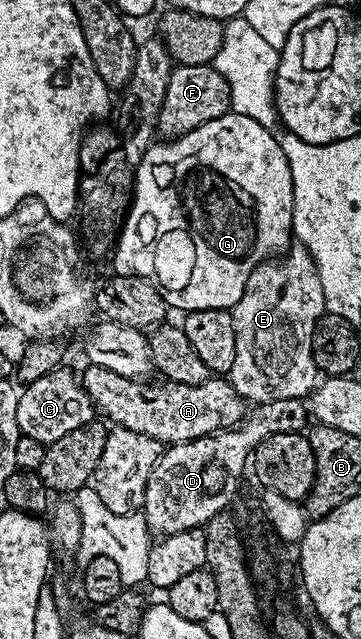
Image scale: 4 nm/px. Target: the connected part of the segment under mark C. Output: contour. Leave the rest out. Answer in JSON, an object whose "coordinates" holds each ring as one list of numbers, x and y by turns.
{"coordinates":[[64,366,53,369,33,384,27,385,18,398,18,426,20,435,29,436,44,445,58,442,62,434,78,430,78,426,89,424,94,419,94,405,84,390,83,383]]}

